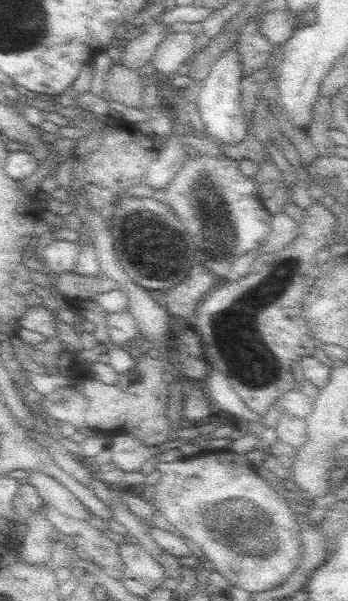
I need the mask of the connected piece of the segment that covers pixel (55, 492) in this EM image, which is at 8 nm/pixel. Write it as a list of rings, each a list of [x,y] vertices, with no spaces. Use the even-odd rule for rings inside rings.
[[[30,471],[23,482],[30,482],[34,485],[38,494],[44,499],[44,504],[52,505],[63,515],[84,522],[88,522],[91,517],[89,507],[54,477],[50,477],[42,471]]]

